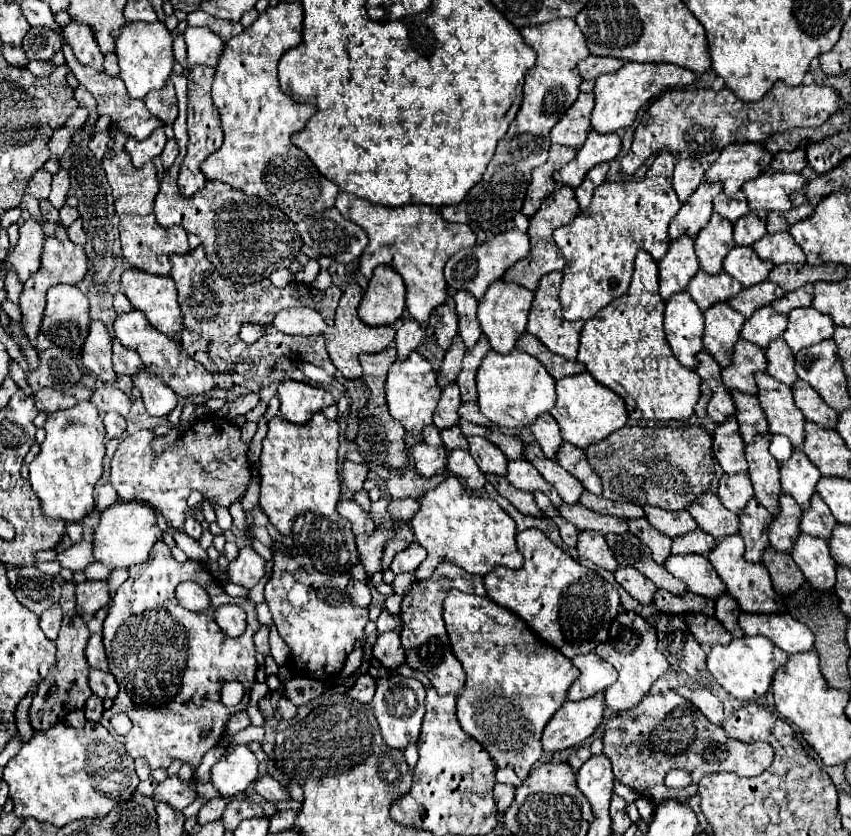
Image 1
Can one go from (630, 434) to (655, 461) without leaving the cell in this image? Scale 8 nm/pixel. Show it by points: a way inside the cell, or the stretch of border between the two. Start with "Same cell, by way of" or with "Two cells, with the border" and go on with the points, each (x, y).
Same cell, by way of (634, 453)

